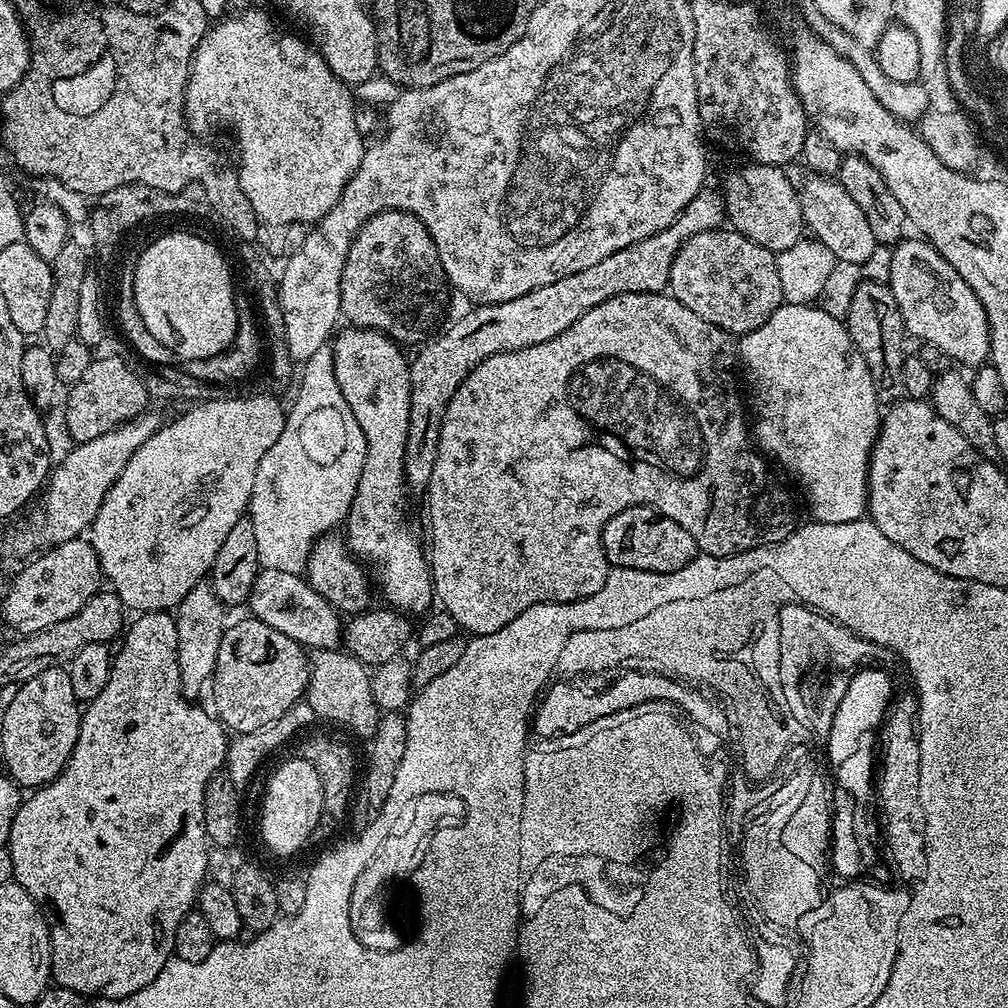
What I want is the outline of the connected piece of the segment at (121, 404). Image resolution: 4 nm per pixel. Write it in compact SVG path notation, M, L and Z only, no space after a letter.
M119 356L93 359L92 364L86 366L86 374L82 374L82 378L78 378L78 382L67 389L64 424L76 444L84 444L87 440L114 430L120 424L136 419L149 407L150 397L141 373L136 373L125 360Z

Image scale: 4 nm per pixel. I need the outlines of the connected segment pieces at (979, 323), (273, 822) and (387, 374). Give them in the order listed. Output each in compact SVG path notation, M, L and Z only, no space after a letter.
M905 238L892 248L892 265L888 271L888 285L900 310L905 331L911 337L916 336L917 341L938 346L938 350L948 355L949 361L956 363L957 360L960 364L971 366L985 363L989 359L992 343L988 337L988 315L984 312L982 302L978 302L974 290L962 282L958 270L954 270L954 266L942 258L933 244L923 238L915 239Z
M293 758L284 760L272 772L264 788L264 805L260 808L260 836L272 852L292 856L312 836L325 815L322 798L322 778L310 762Z
M341 327L330 347L338 390L342 390L342 398L346 398L346 406L358 418L366 438L366 462L362 462L358 490L342 524L348 550L361 564L376 567L374 584L379 595L384 595L385 605L405 614L427 613L434 604L430 560L415 530L408 528L408 512L404 509L404 455L412 397L409 357L404 357L403 347L392 337L372 328Z

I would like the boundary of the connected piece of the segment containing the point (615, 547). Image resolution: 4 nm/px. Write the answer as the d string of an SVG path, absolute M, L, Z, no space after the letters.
M645 504L630 506L610 518L610 522L606 522L602 530L600 541L609 565L658 574L682 570L698 554L694 538L690 538L687 530L682 530L678 522L666 518L661 512L648 508Z

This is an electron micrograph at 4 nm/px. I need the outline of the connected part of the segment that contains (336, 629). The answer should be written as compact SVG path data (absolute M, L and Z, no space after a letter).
M261 568L254 578L254 586L246 601L251 615L257 620L266 622L266 626L274 626L286 638L294 638L294 642L304 645L308 650L322 648L339 649L342 644L342 616L333 608L332 603L314 586L310 586L303 575L286 574L286 570Z

